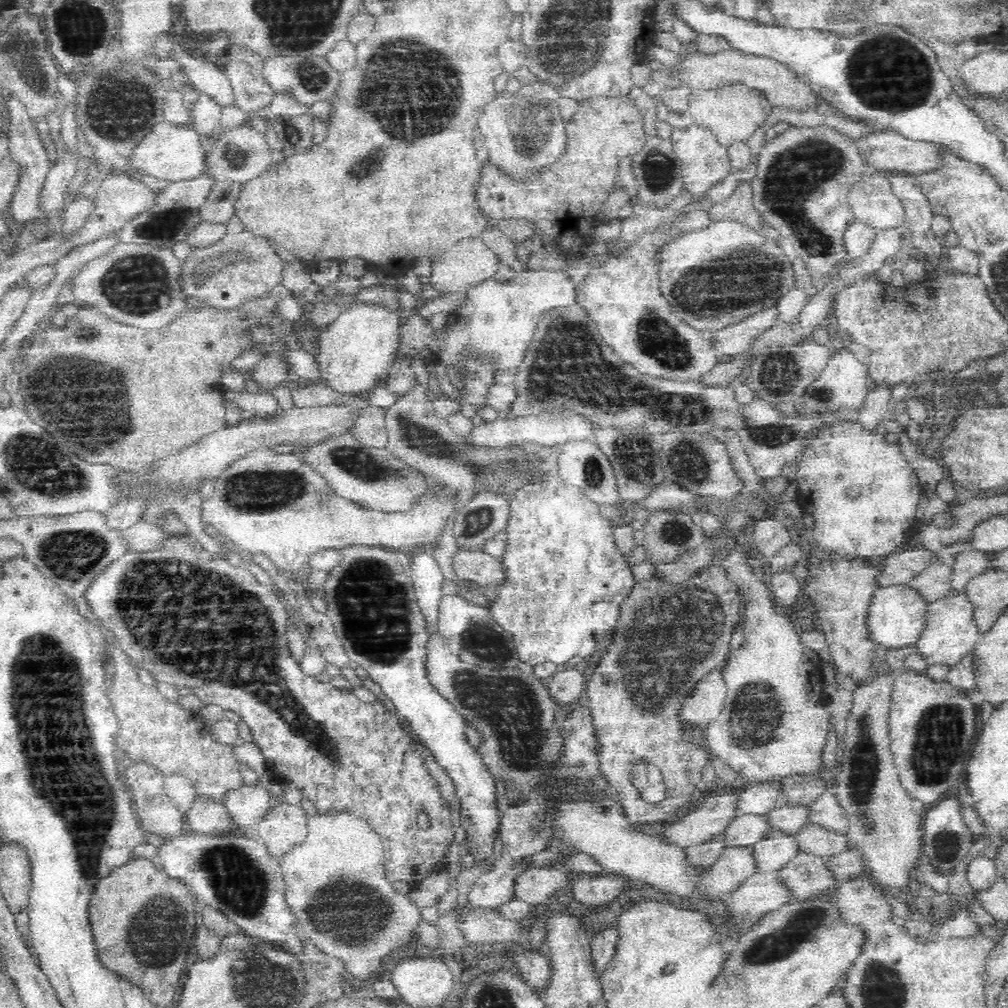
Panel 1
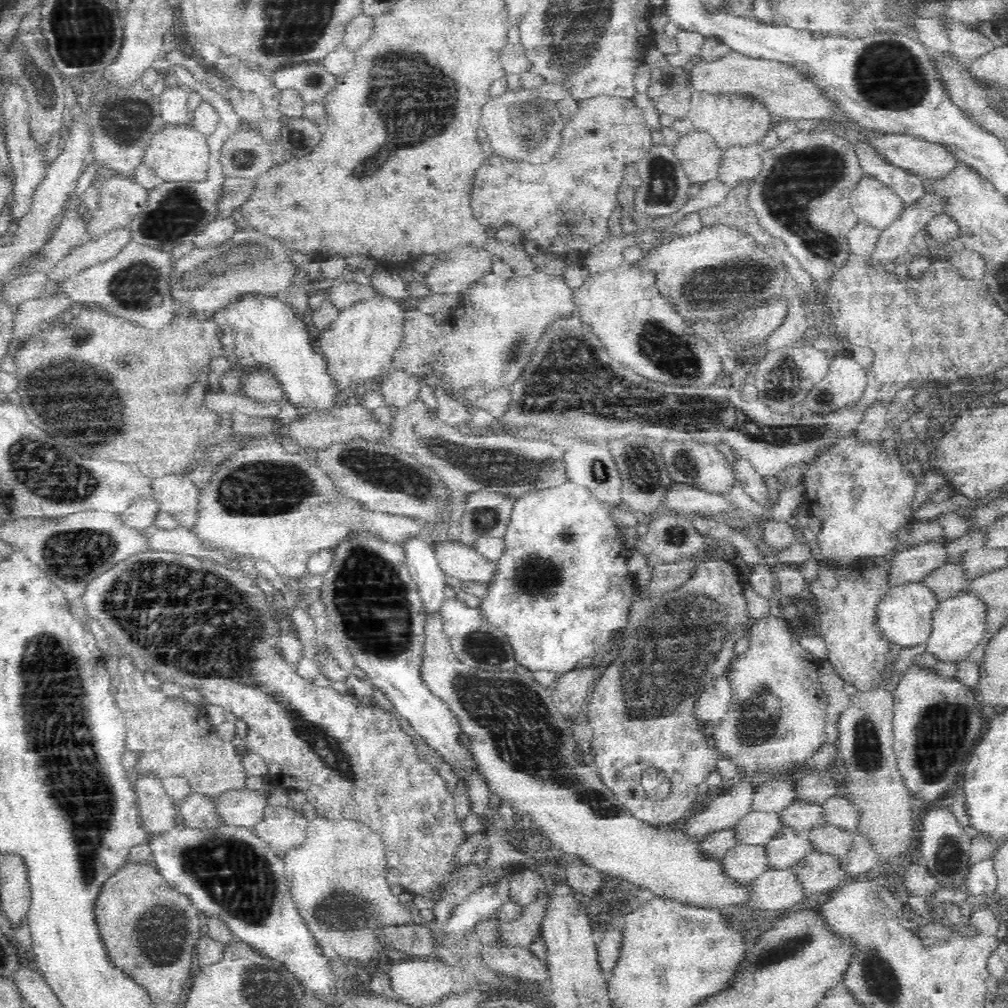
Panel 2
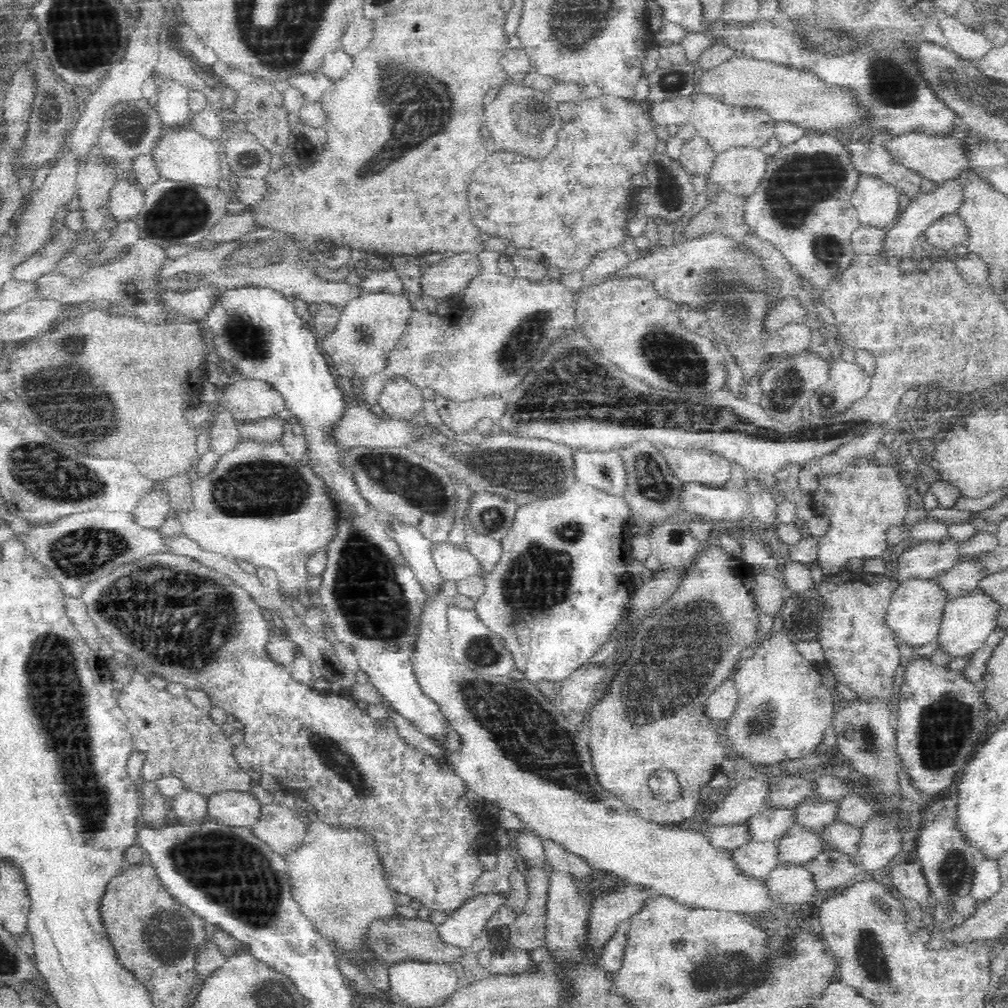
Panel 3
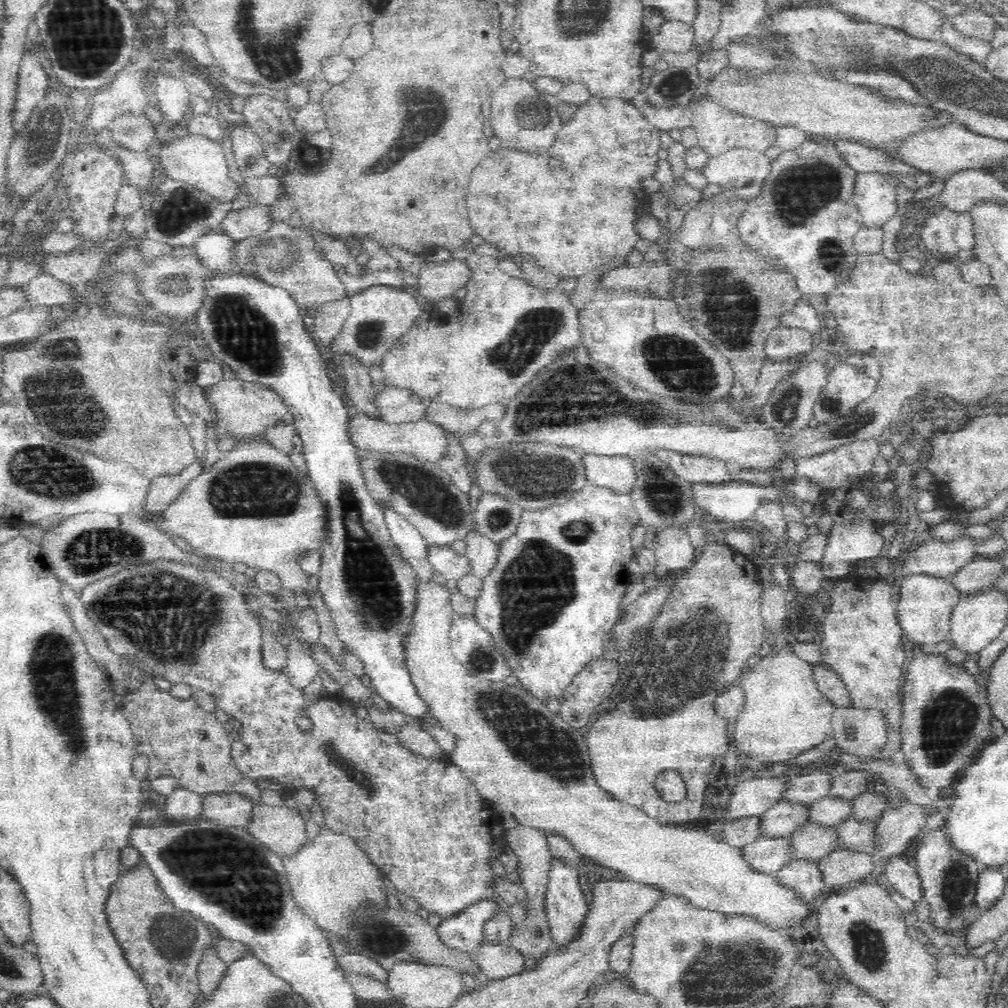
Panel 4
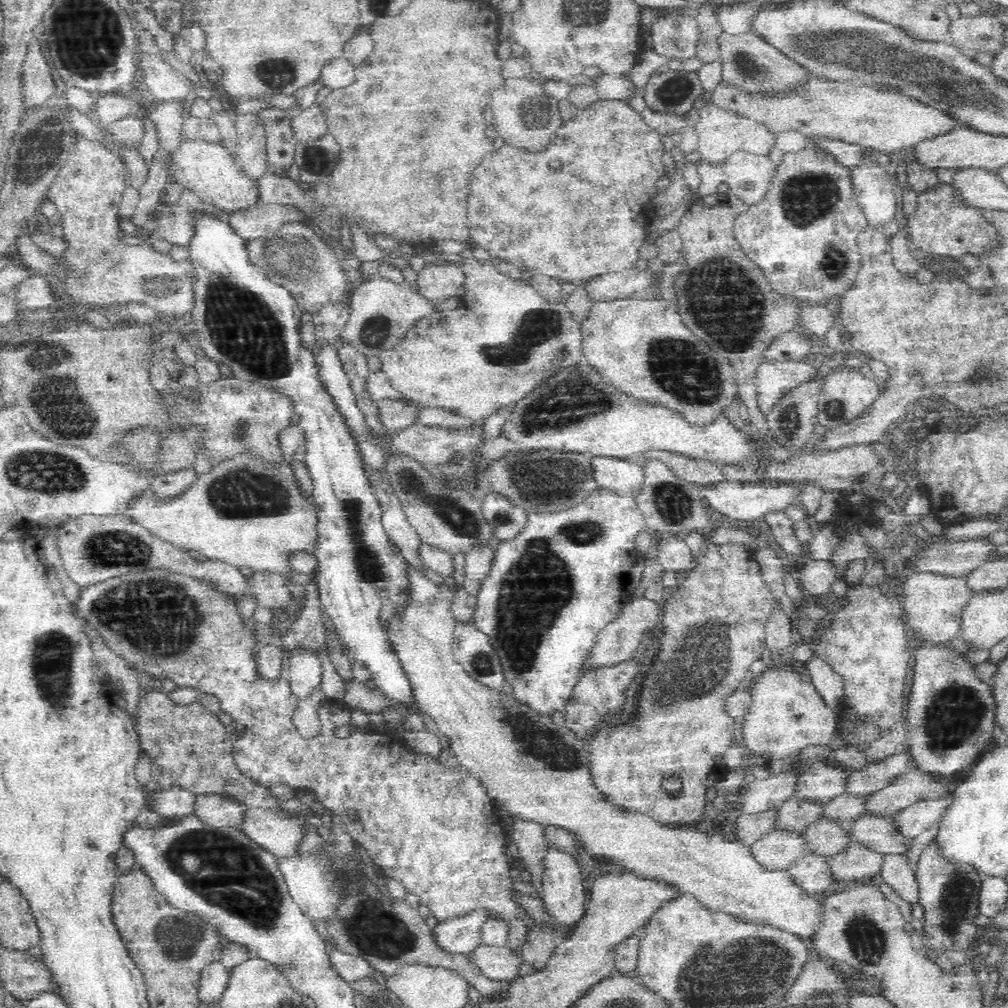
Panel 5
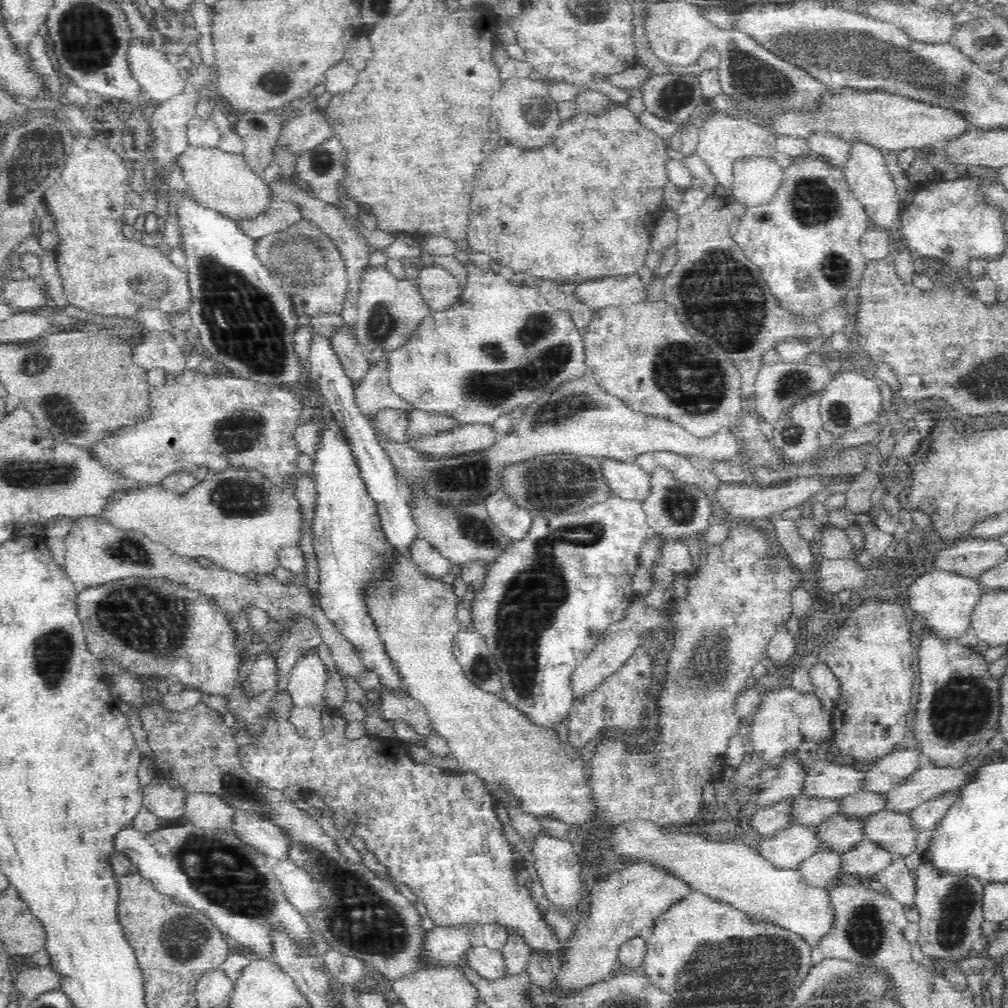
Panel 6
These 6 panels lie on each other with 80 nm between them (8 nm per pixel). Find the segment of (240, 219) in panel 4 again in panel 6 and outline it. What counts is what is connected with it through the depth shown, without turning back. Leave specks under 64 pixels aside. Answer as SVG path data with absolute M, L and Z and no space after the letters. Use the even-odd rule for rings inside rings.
M274 202L258 214L256 218L248 220L235 220L241 231L246 235L258 240L263 236L283 231L291 224L301 222L303 219L299 207L292 202Z

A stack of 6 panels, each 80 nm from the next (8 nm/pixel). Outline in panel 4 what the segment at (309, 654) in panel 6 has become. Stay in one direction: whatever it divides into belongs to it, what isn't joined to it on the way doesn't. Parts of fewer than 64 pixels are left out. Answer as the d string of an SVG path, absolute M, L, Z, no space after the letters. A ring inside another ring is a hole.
M287 639L287 643L288 660L285 671L290 677L290 682L298 689L304 690L320 670L316 661L309 655L309 650L300 640Z

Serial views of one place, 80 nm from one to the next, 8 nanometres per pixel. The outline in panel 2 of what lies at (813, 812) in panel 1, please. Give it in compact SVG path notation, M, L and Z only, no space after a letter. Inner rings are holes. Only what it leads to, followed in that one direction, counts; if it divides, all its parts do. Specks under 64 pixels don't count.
M836 794L829 796L822 804L821 822L831 824L836 828L853 833L858 822L857 808L855 804L846 800L845 795Z

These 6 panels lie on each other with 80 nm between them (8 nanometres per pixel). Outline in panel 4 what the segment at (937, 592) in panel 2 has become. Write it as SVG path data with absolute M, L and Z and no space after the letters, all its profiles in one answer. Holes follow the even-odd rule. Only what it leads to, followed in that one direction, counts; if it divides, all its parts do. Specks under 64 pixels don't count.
M980 557L968 562L947 579L960 596L966 597L990 589L996 578L1005 572L998 561Z

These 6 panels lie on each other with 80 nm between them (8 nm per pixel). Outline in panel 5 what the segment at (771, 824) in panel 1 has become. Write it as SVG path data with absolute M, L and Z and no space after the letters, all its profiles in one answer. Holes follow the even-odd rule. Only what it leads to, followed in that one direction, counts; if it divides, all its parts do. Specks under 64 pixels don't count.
M842 793L825 803L821 818L836 822L840 828L848 828L854 819L862 816L864 801L865 798Z

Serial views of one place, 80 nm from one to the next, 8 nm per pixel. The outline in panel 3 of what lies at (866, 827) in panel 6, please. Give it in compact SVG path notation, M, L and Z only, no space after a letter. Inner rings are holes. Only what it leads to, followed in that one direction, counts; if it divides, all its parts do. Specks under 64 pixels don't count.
M836 820L826 824L818 834L824 850L833 849L850 857L855 855L862 836L861 828L854 828Z

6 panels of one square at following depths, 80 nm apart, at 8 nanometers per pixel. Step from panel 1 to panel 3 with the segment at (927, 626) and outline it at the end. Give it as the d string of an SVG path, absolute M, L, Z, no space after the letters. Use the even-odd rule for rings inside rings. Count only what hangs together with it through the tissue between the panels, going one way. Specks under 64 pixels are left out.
M981 592L949 599L944 605L944 612L941 613L940 628L936 635L938 650L952 658L971 656L996 628L997 608L997 604Z

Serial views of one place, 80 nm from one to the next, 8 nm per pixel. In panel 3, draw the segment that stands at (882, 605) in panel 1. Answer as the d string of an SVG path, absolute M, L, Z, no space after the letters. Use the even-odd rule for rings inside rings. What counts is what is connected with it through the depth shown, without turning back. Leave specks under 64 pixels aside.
M908 580L898 585L891 594L888 608L885 609L886 628L893 632L898 644L908 644L918 648L928 642L934 642L940 628L941 613L944 612L944 605L947 602L948 598L933 580Z

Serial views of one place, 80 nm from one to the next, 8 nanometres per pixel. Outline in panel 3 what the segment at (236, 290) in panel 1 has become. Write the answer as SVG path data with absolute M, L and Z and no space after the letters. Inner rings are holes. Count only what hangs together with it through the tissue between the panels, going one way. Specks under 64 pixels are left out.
M258 229L243 234L240 238L230 242L223 242L212 248L202 250L195 247L191 253L177 258L168 258L162 272L160 272L160 287L162 287L162 299L168 308L174 312L178 310L181 318L190 318L199 321L207 312L216 306L216 300L224 295L224 292L240 290L240 288L266 288L281 292L287 299L304 299L306 304L328 303L338 310L343 308L354 298L367 294L357 284L347 281L335 281L324 279L316 273L314 264L308 261L309 252L298 248L292 243L289 235L277 234L270 230Z

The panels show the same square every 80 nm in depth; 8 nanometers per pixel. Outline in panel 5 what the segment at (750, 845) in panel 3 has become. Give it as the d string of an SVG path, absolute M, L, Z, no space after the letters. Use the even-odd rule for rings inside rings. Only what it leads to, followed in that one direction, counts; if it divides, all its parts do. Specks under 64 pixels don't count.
M772 831L749 846L749 851L764 870L785 871L805 854L805 844L800 833Z

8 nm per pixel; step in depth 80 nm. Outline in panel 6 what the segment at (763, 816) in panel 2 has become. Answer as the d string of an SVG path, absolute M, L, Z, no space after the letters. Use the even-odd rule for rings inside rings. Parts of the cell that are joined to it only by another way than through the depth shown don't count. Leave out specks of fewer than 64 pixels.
M802 794L798 795L791 804L789 815L791 824L800 826L818 826L829 816L837 813L839 800L826 798L810 798Z

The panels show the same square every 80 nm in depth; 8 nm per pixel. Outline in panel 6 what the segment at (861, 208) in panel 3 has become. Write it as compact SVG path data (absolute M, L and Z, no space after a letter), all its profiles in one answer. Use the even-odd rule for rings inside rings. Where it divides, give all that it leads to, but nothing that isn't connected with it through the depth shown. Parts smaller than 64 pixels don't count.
M852 143L852 146L850 160L843 167L844 174L858 201L864 207L871 226L888 232L894 228L894 224L900 218L903 203L898 198L896 184L894 184L892 175L888 171L888 166L884 163L884 155L878 149L868 144Z

